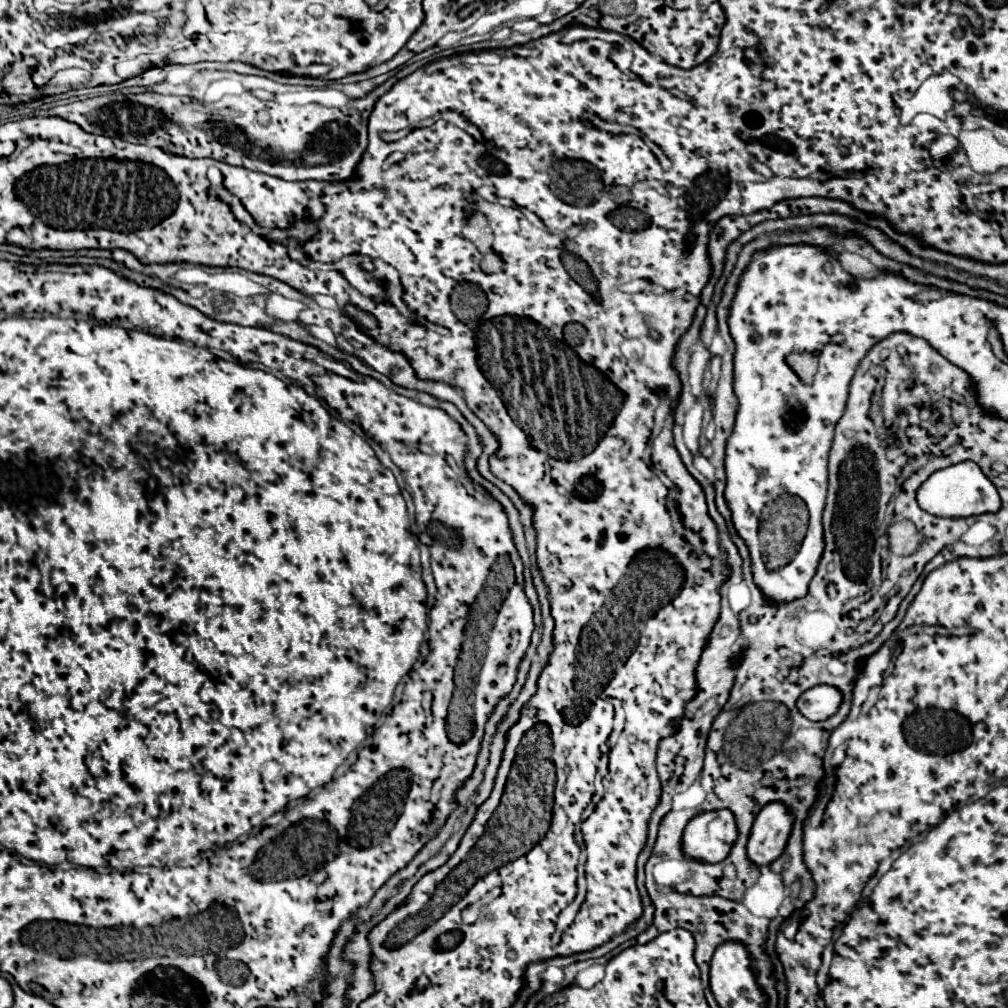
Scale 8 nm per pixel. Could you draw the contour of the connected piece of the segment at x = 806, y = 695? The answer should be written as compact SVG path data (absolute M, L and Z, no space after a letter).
M827 684L809 688L797 700L799 712L811 722L819 722L819 720L833 716L837 712L839 704L841 704L841 692Z

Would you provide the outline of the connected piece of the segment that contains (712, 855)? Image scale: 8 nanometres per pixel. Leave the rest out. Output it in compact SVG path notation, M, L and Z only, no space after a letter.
M729 810L701 812L683 832L683 854L691 860L715 864L727 858L735 840L737 826Z

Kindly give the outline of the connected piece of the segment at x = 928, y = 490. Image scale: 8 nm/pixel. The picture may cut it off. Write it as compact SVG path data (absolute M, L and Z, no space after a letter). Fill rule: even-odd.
M959 462L933 472L919 486L917 504L933 516L955 518L955 512L957 512L957 518L961 518L961 516L975 516L983 512L997 512L1001 508L1001 498L993 482L981 472L981 468L975 462ZM951 476L953 476L953 484L951 484Z

